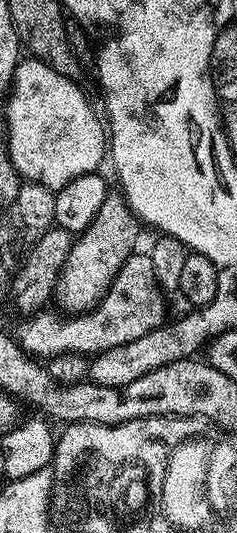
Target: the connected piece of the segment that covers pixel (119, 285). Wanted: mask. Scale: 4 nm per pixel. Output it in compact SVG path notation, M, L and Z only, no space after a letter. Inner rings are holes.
M135 253L130 255L115 273L96 305L83 310L83 315L66 319L63 323L60 316L46 311L50 309L31 314L27 318L30 320L16 331L18 345L27 355L41 357L46 361L57 355L99 355L116 345L124 345L128 341L136 341L136 337L144 337L144 333L148 333L151 327L162 326L164 316L160 297L162 295L154 282L149 254Z

